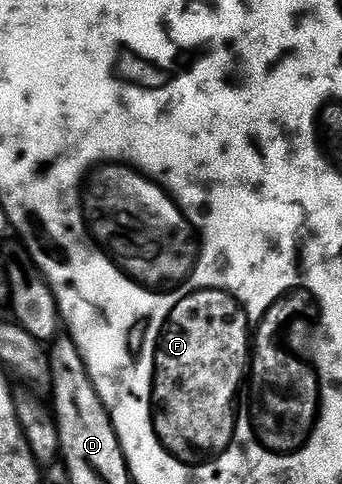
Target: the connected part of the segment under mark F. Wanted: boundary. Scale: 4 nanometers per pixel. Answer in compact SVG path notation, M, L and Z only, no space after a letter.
M223 283L217 285L197 285L194 289L183 287L176 290L166 300L165 310L161 317L161 325L157 325L155 336L153 337L153 361L147 367L147 379L149 380L149 430L153 432L153 441L157 441L157 446L169 461L177 461L177 465L187 467L188 465L206 465L208 461L225 452L225 449L233 441L233 427L235 424L235 412L233 413L233 400L237 397L237 392L241 389L241 380L246 380L247 370L251 365L251 326L249 317L245 313L244 307L239 303L231 291L225 289Z

